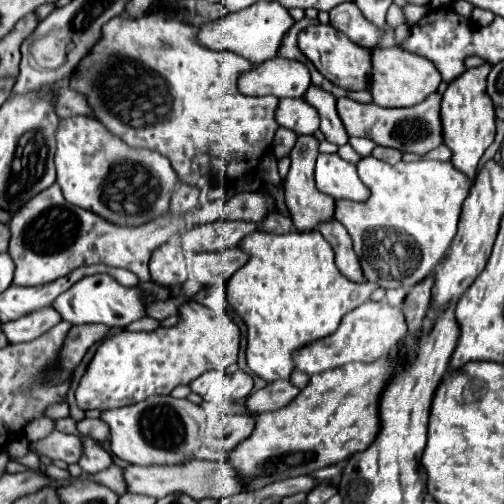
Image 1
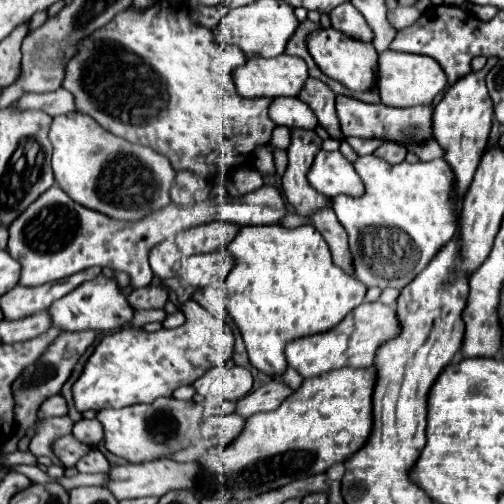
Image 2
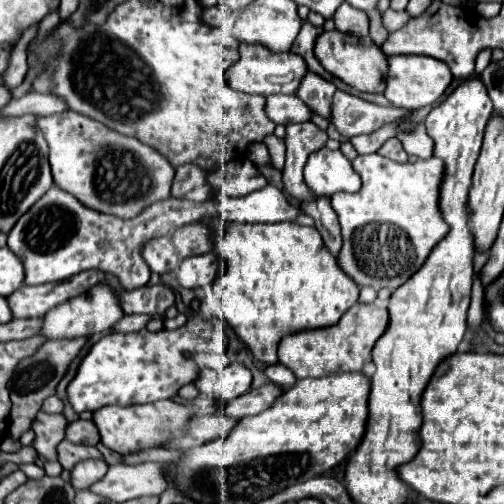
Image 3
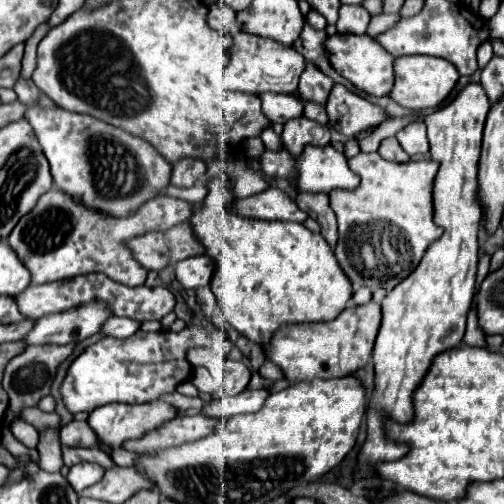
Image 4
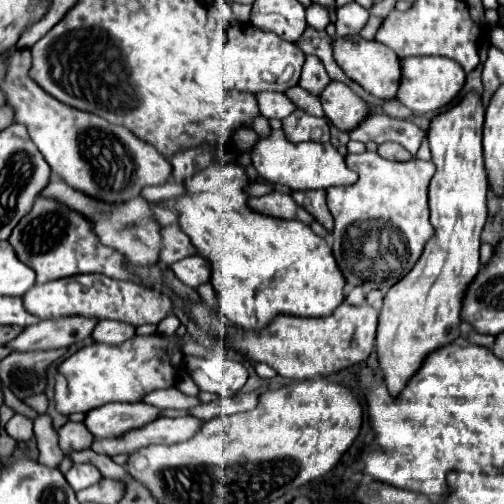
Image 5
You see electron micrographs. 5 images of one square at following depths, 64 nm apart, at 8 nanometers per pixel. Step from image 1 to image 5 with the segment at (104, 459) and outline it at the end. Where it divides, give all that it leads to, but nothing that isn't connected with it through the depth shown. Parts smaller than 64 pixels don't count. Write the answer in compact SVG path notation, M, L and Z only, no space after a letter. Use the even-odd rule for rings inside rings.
M76 464L68 470L66 474L66 480L68 484L78 492L78 490L84 490L92 484L96 484L98 480L102 478L102 474L98 472L98 468L94 468L92 464Z

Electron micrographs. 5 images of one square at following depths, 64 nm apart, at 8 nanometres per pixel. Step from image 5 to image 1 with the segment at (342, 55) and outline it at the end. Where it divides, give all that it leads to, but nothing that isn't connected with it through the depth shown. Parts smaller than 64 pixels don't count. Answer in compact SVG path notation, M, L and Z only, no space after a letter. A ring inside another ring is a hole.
M324 24L308 26L300 32L298 46L312 60L318 72L326 76L330 82L346 90L366 90L368 88L368 72L372 72L372 50L352 44L352 40L348 40L342 32L336 32L336 28L324 26Z

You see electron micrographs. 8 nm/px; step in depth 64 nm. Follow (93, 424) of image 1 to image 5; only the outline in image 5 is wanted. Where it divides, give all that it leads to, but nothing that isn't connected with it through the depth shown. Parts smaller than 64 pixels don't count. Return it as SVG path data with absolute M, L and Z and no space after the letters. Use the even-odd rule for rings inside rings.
M66 422L58 430L58 444L64 454L84 450L92 444L92 440L94 440L94 436L90 434L90 430L82 422Z

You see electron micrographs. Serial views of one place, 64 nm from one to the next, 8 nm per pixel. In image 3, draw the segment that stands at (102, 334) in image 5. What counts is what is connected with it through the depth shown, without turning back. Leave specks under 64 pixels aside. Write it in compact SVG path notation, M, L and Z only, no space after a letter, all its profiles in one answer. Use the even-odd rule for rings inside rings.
M132 314L132 316L124 316L120 318L112 330L114 332L120 332L120 334L130 334L130 332L138 332L146 326L146 322L150 320L150 316L140 316L140 314Z

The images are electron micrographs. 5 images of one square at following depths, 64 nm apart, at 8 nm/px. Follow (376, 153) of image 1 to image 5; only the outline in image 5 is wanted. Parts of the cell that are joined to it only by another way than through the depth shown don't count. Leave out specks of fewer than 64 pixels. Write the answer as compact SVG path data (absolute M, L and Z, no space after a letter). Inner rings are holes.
M384 142L384 144L380 144L378 146L378 154L388 158L388 160L410 160L412 158L412 154L404 146L400 146L396 142Z

